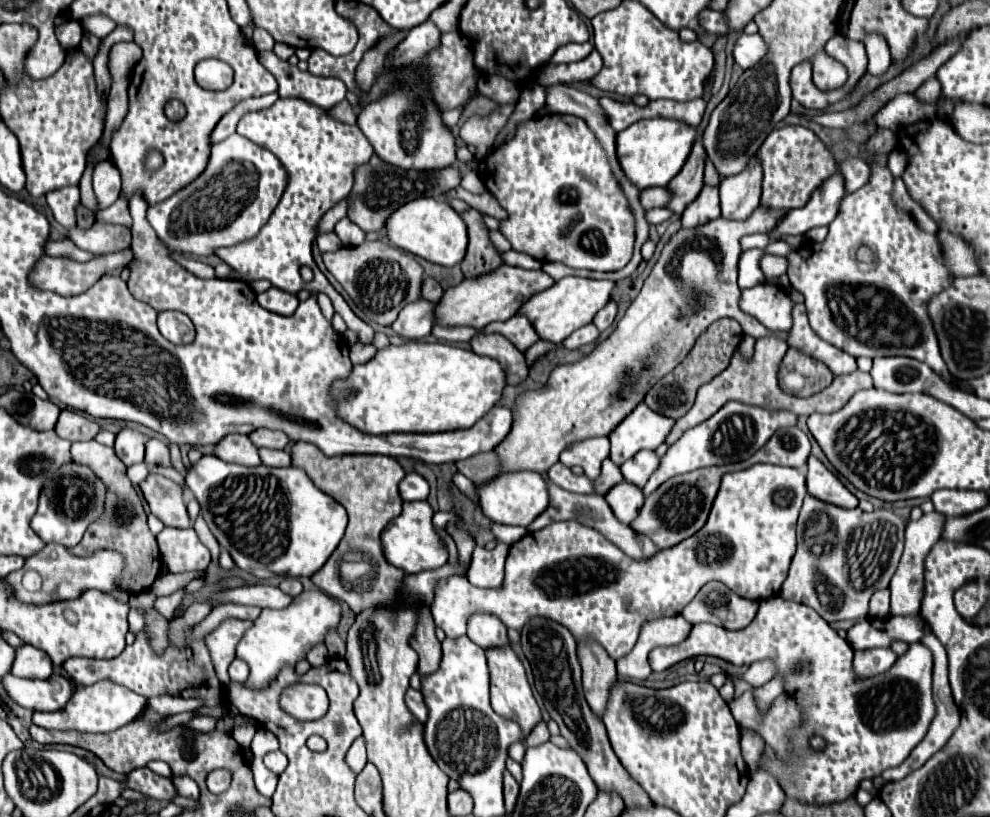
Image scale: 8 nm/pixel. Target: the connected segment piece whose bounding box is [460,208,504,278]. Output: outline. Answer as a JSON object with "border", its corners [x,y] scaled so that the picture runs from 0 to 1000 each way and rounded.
{"border":[[[473,257],[467,262],[471,277],[473,277],[473,308],[471,316],[467,318],[467,333],[471,340],[483,340],[489,335],[495,335],[503,330],[509,318],[503,308],[503,304],[497,299],[493,279],[489,274],[489,264],[483,257]]]}

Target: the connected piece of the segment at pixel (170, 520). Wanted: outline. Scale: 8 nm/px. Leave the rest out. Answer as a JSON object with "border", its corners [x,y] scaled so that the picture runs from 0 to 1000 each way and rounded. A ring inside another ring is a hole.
{"border":[[[152,580],[143,592],[141,592],[145,610],[149,612],[152,627],[158,629],[168,644],[174,646],[192,646],[194,636],[190,632],[184,597],[174,590],[172,585]]]}

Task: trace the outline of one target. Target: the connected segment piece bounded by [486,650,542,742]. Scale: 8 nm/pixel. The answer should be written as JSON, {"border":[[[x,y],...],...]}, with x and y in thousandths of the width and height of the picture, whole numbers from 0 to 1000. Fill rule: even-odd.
{"border":[[[491,796],[493,815],[495,815],[495,854],[497,854],[497,867],[501,874],[507,879],[513,879],[521,884],[527,891],[527,908],[531,908],[533,898],[539,894],[539,889],[547,881],[543,859],[537,849],[537,842],[531,832],[531,823],[519,796]]]}

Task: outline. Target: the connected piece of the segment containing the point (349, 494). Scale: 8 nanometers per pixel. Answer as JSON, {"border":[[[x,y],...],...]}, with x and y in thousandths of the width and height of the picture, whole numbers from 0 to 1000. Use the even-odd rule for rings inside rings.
{"border":[[[299,541],[295,546],[297,570],[305,570],[309,578],[313,578],[313,585],[321,597],[325,597],[329,605],[333,605],[337,612],[341,612],[352,624],[352,646],[349,654],[337,673],[337,678],[331,683],[329,693],[321,698],[315,705],[315,712],[325,720],[325,725],[343,732],[349,737],[360,752],[362,747],[368,747],[370,742],[394,742],[398,737],[398,727],[402,727],[402,712],[406,712],[408,700],[402,695],[396,695],[386,683],[384,673],[384,651],[390,646],[394,636],[398,636],[406,627],[406,610],[402,602],[402,592],[410,583],[408,573],[402,568],[396,558],[335,558],[331,561],[321,551],[321,546],[313,541]],[[345,690],[360,693],[360,703],[347,705]]]}

